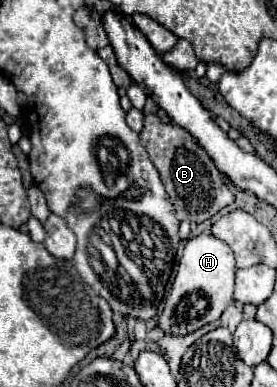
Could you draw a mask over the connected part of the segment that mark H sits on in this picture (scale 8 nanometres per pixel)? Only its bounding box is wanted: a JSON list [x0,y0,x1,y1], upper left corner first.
[156,233,234,337]

